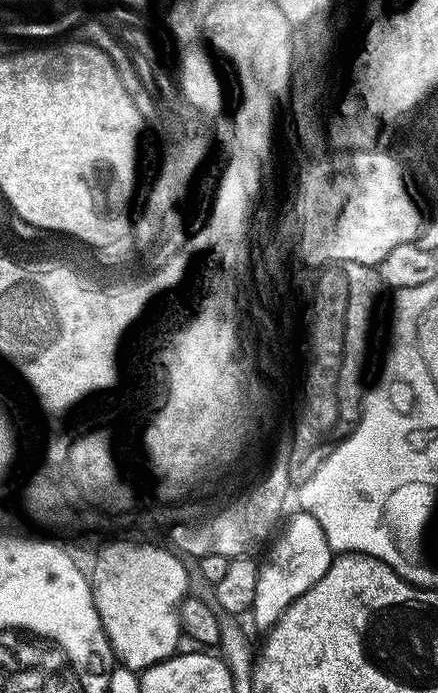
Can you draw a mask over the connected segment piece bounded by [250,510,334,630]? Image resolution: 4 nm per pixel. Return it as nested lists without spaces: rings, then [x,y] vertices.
[[[293,512],[292,517],[287,517],[288,525],[287,520],[283,525],[284,533],[275,537],[276,545],[273,546],[268,561],[259,565],[258,590],[254,594],[250,616],[264,630],[271,628],[299,596],[306,594],[306,590],[310,590],[310,586],[314,586],[314,582],[318,582],[318,578],[322,578],[322,574],[330,570],[334,559],[332,547],[326,542],[326,534],[322,526],[318,526],[318,518],[314,518],[309,512]]]

